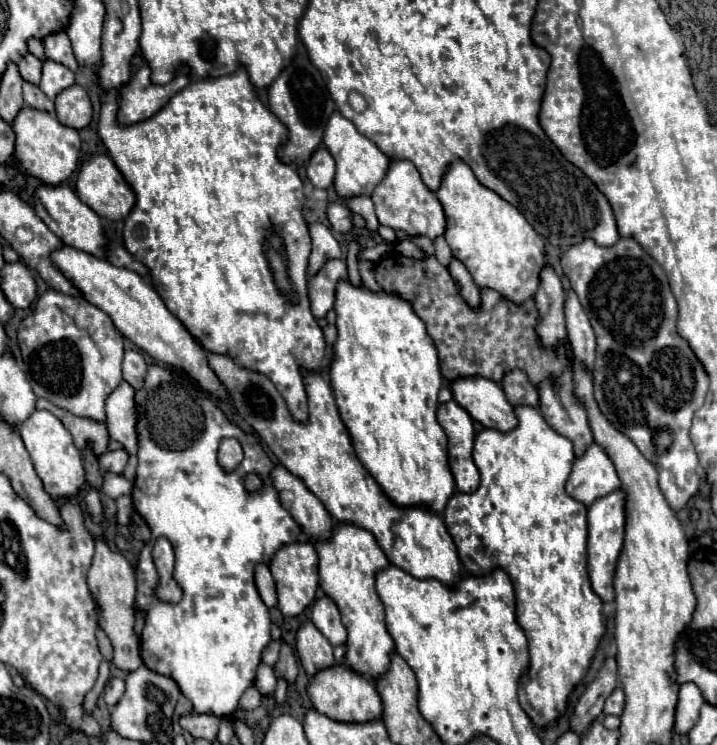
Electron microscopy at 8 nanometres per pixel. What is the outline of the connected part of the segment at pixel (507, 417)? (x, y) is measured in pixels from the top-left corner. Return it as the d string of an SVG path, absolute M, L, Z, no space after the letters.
M464 377L450 383L452 399L484 427L510 431L516 427L514 407L508 403L502 387L486 377Z

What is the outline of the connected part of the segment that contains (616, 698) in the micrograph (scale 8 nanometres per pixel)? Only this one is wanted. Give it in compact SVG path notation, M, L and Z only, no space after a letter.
M614 689L604 703L604 715L622 715L624 711L624 691Z

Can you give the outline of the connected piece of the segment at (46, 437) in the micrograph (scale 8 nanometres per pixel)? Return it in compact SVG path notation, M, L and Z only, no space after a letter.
M36 409L24 423L20 423L20 437L34 461L34 469L42 479L46 493L50 493L52 499L60 499L62 495L74 497L84 483L84 467L80 451L74 447L72 435L66 431L60 419L56 419L50 411Z

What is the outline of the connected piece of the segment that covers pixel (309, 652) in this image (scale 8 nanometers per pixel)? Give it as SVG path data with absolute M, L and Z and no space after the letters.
M304 621L296 631L296 653L300 657L302 667L306 669L308 677L316 671L334 665L332 645L328 639L314 627L312 621Z

